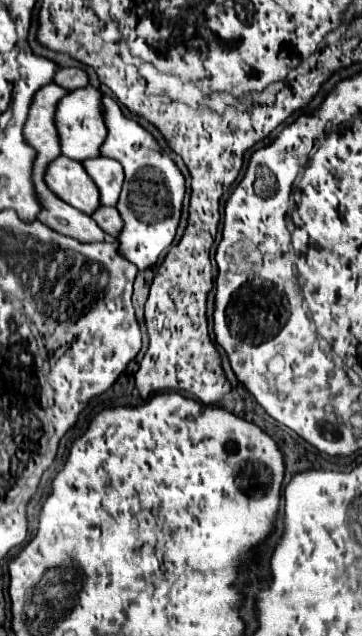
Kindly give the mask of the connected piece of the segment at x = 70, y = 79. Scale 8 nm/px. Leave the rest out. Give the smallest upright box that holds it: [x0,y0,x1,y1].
[53,68,87,90]

